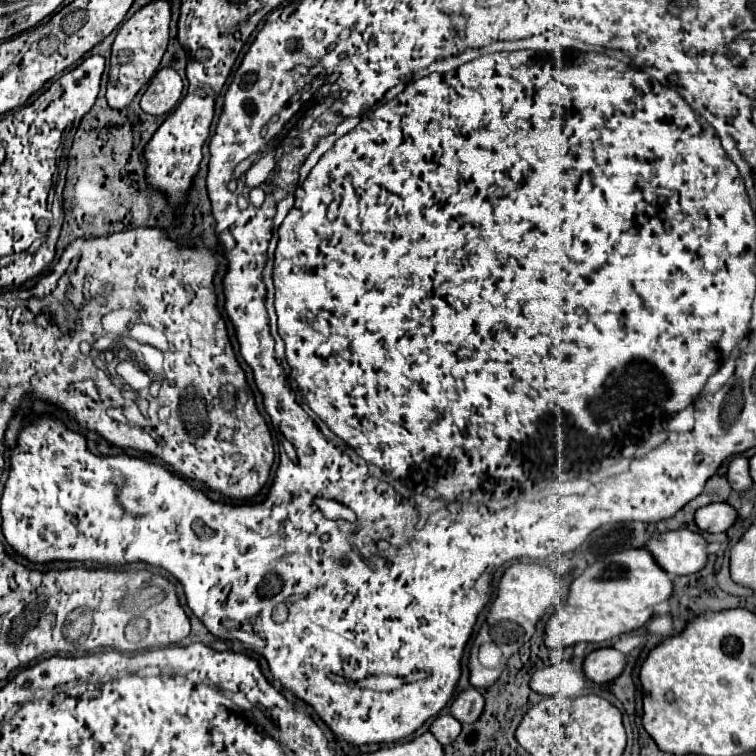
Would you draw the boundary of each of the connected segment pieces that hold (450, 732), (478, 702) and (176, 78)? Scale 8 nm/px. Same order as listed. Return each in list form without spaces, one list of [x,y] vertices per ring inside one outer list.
[[[445,714],[445,716],[439,716],[439,718],[431,724],[431,734],[433,734],[443,746],[447,746],[449,742],[453,742],[453,740],[461,734],[461,724],[459,724],[451,714]]]
[[[469,688],[465,692],[461,692],[453,704],[451,704],[451,714],[461,722],[461,724],[473,724],[481,712],[483,712],[483,706],[485,706],[485,700],[483,696],[475,690],[475,688]]]
[[[161,68],[151,78],[147,90],[141,96],[141,108],[147,114],[161,116],[171,112],[183,92],[183,80],[173,68]]]

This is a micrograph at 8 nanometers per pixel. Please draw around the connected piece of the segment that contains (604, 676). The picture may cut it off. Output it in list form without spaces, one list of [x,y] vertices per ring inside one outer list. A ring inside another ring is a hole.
[[[599,648],[585,658],[583,670],[589,680],[601,684],[601,682],[613,682],[625,670],[625,664],[627,658],[623,652],[615,648]]]

